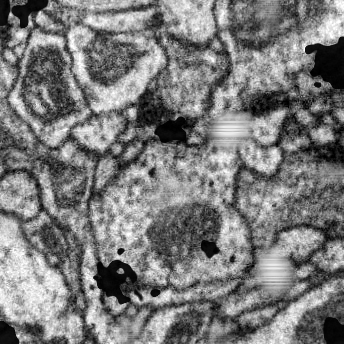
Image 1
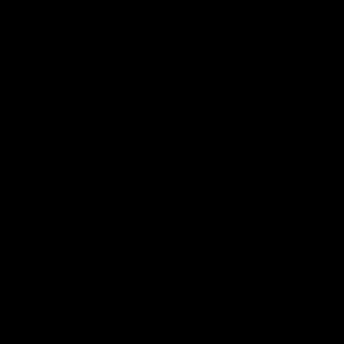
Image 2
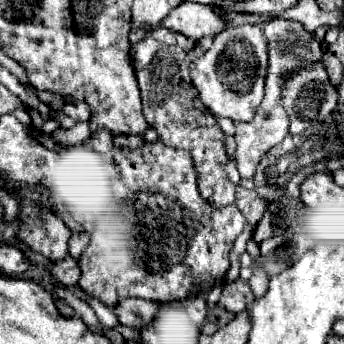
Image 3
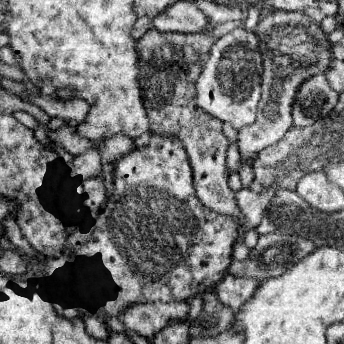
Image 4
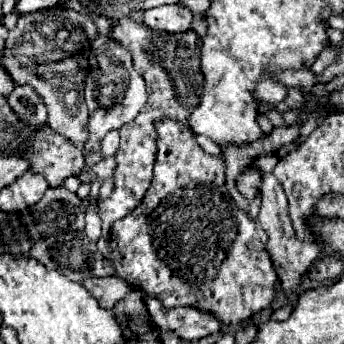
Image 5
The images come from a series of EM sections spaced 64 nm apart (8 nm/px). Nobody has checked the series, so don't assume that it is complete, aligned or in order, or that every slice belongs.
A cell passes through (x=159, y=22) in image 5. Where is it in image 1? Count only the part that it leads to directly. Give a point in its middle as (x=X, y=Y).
(x=135, y=21)

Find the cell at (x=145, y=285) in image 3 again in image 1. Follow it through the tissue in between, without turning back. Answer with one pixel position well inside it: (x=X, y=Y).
(x=168, y=219)

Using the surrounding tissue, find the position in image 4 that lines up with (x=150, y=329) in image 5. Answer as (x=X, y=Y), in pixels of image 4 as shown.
(x=193, y=329)

